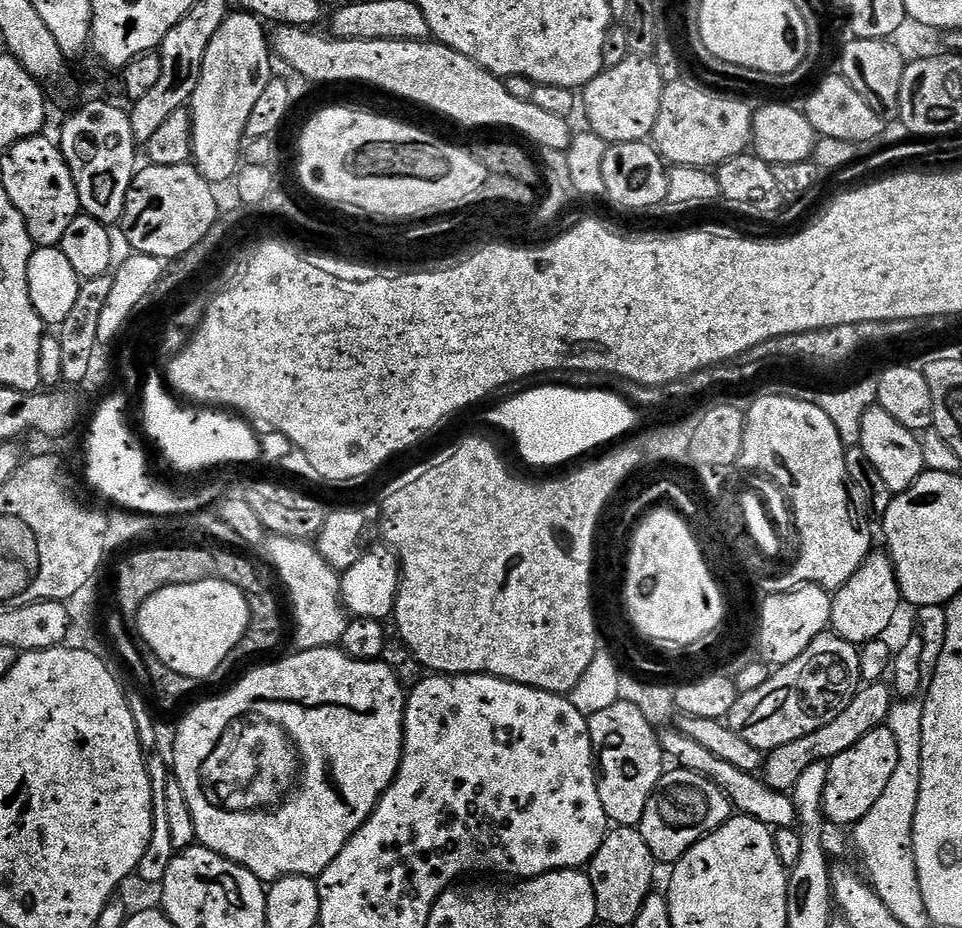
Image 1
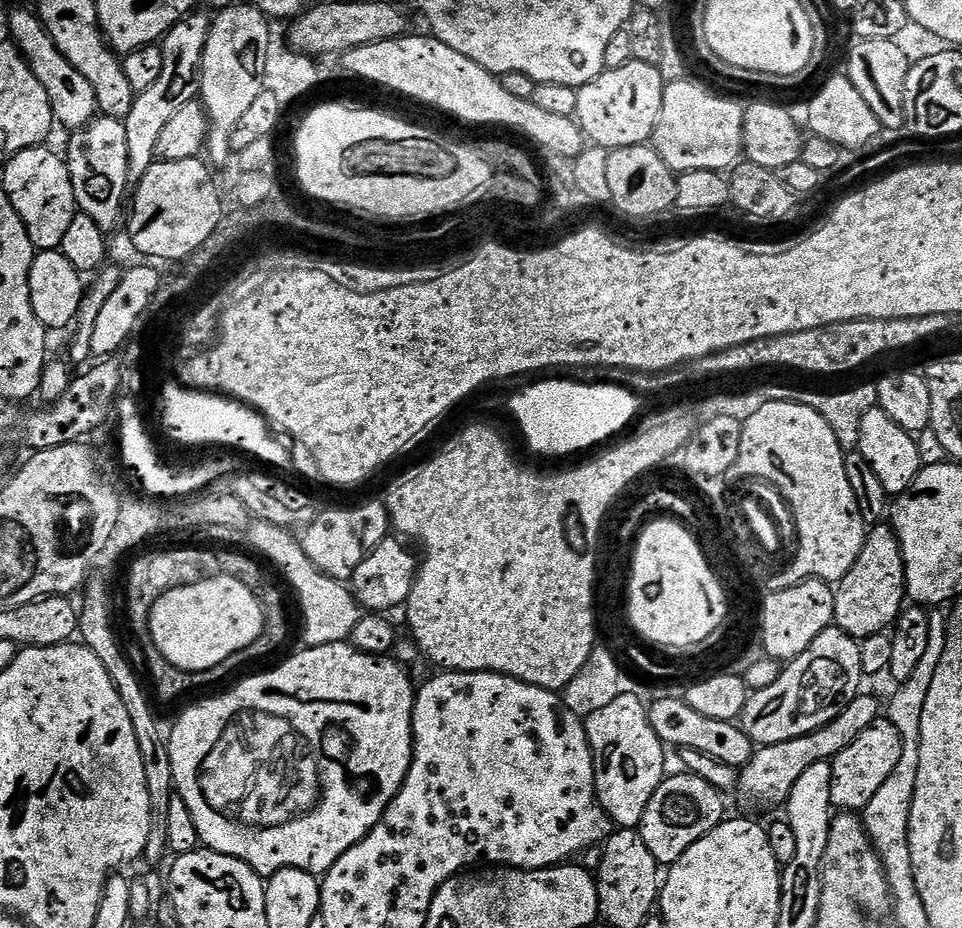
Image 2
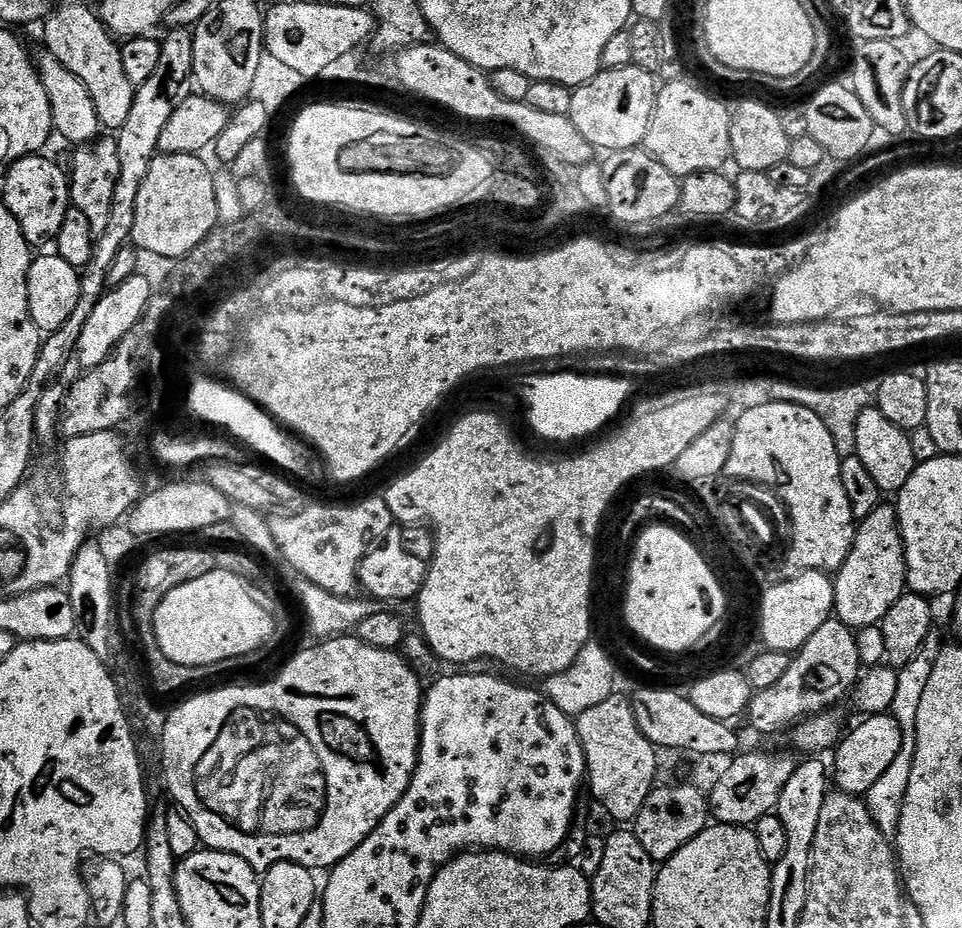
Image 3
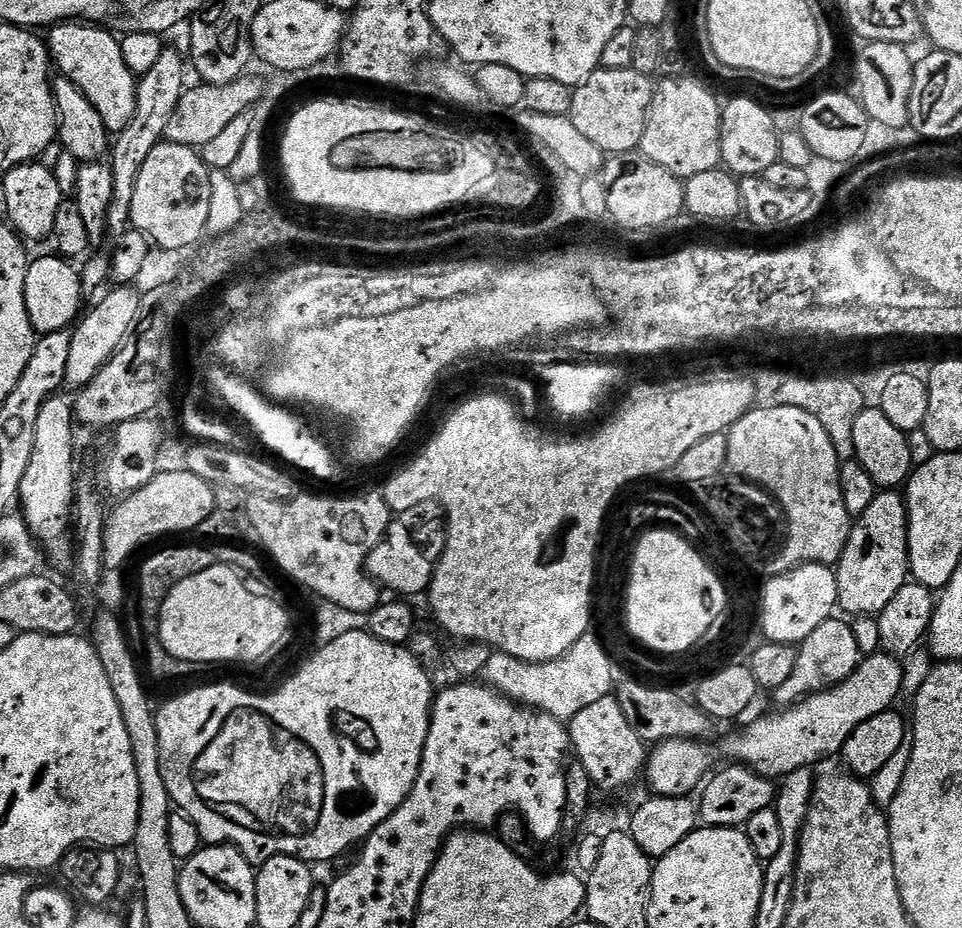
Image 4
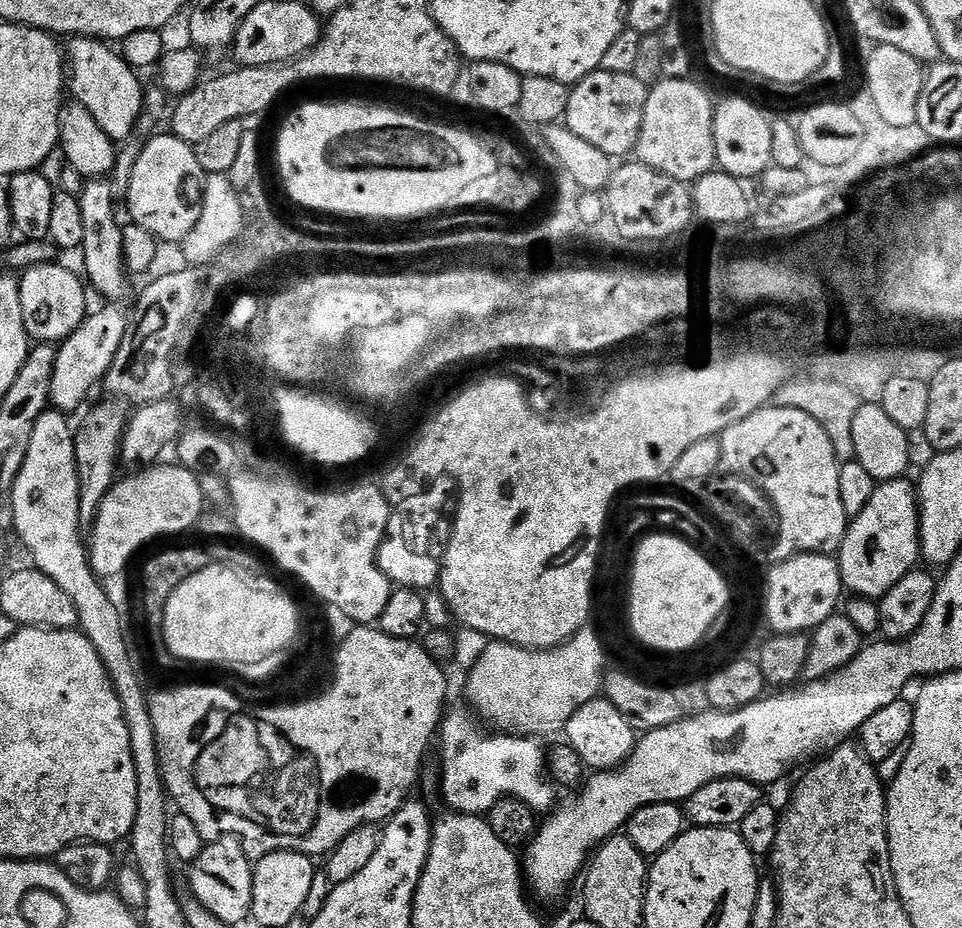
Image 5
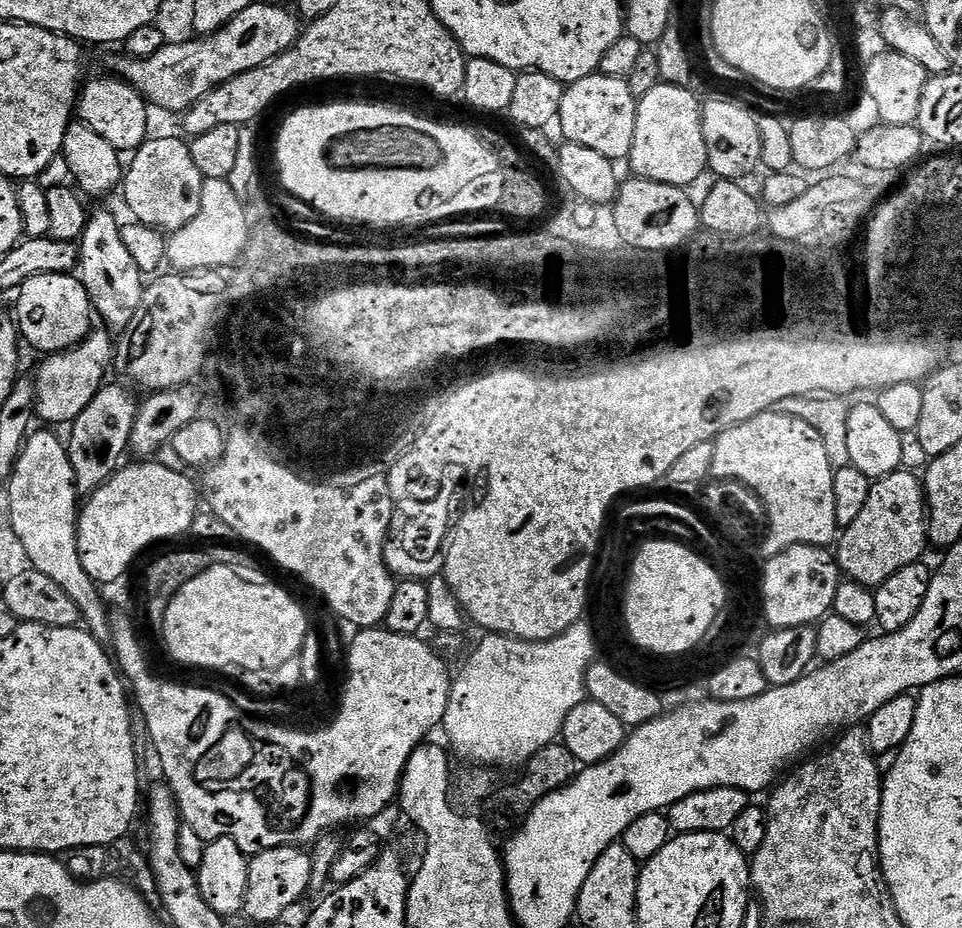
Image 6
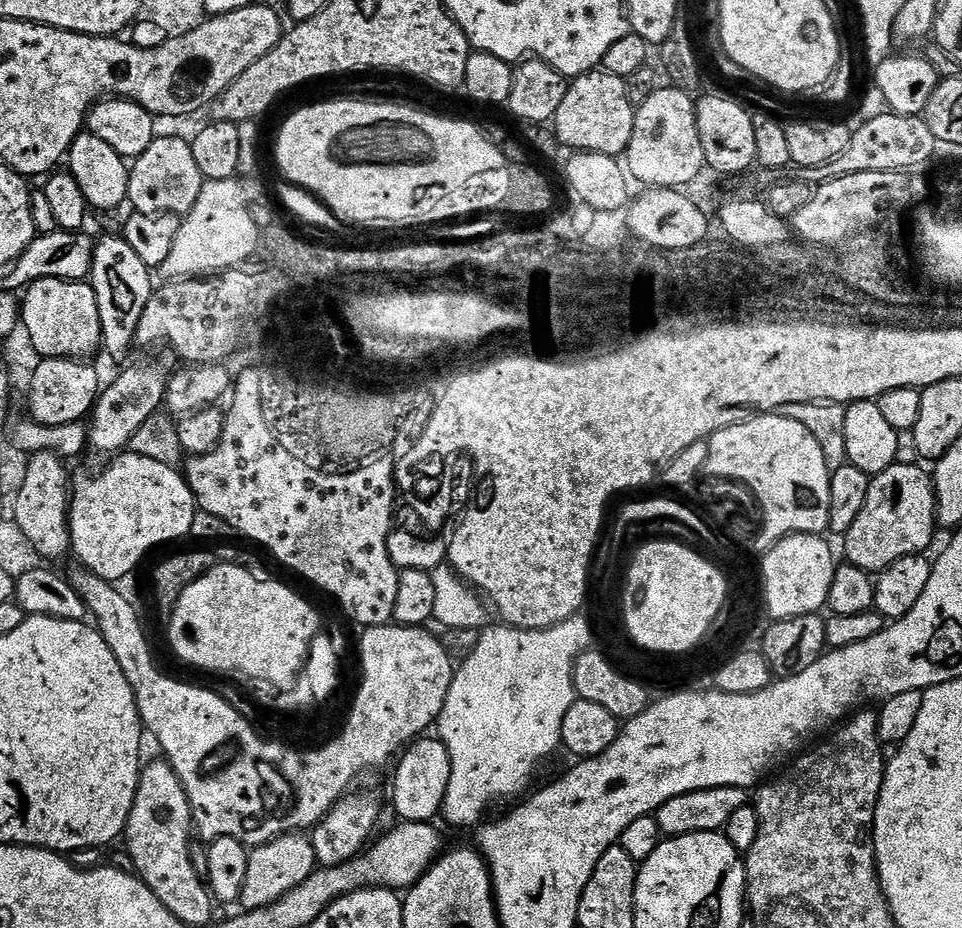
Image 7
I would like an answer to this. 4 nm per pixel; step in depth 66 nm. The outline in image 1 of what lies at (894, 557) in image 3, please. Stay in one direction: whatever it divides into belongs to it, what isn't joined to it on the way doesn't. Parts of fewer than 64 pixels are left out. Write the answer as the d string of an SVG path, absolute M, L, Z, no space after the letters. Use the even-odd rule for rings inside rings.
M873 550L866 562L841 588L835 589L832 597L831 631L846 642L863 646L872 640L879 640L891 626L896 611L902 605L900 583L896 577L896 567L887 551Z

